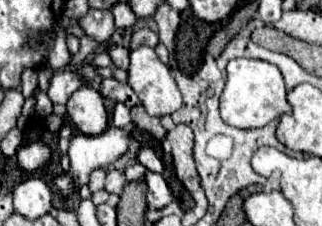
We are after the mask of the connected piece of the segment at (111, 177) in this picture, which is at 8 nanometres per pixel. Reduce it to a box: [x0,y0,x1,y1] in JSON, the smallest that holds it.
[104,171,126,195]

